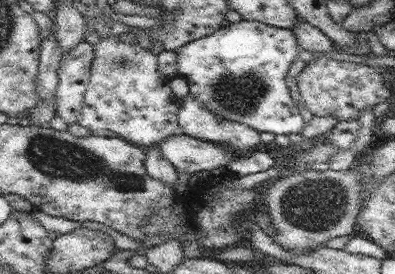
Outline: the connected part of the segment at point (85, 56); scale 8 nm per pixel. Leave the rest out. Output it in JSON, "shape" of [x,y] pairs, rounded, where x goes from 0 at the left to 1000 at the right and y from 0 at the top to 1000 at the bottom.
{"shape":[[[218,146],[187,168],[172,197],[157,197],[147,234],[142,314],[142,423],[177,467],[192,460],[192,416],[203,416],[208,350],[228,292],[228,226],[238,212],[238,168]]]}

